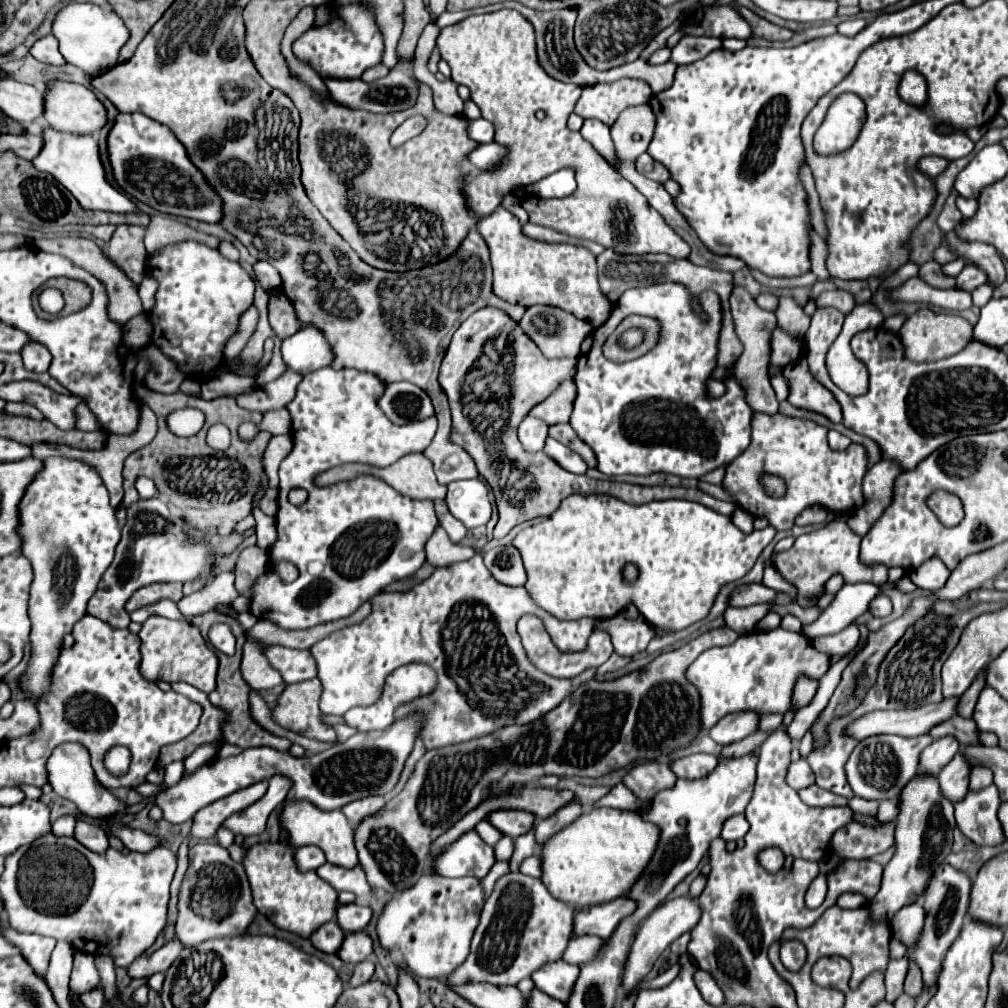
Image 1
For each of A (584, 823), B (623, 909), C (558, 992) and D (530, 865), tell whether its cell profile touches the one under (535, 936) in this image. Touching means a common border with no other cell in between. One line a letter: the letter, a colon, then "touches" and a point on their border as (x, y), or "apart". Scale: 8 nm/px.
A: touches (549, 891)
B: touches (574, 926)
C: touches (543, 966)
D: touches (529, 875)

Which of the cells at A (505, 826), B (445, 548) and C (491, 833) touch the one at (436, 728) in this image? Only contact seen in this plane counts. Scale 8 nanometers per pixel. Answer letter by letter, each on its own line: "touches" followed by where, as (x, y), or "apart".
A: apart
B: touches (454, 561)
C: apart

